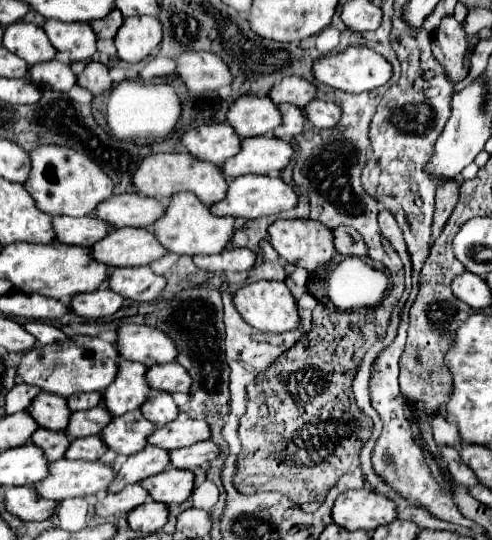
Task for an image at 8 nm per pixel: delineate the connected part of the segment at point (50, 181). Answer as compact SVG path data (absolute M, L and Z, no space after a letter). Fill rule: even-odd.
M39 145L39 149L29 151L29 157L31 173L23 185L35 199L37 209L43 213L73 217L91 215L95 207L113 193L113 181L99 169L99 165L71 147Z

